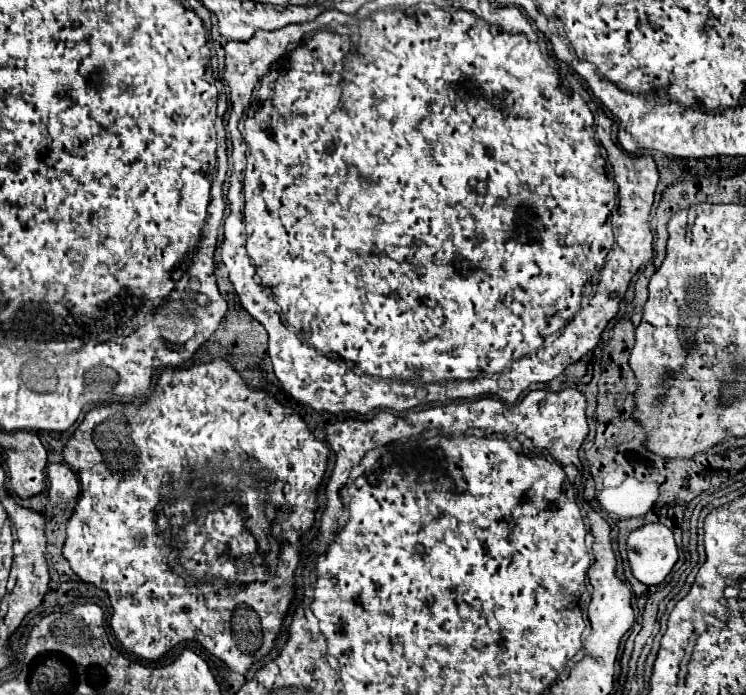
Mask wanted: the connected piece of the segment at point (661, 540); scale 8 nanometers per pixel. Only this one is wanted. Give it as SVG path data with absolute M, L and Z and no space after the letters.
M646 524L626 540L626 556L636 580L646 586L660 584L678 560L674 534L664 524Z

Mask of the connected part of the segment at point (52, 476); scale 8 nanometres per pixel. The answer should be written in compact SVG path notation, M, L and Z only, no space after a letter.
M50 464L48 466L48 482L50 482L50 502L72 502L78 498L78 480L72 470L64 464Z

